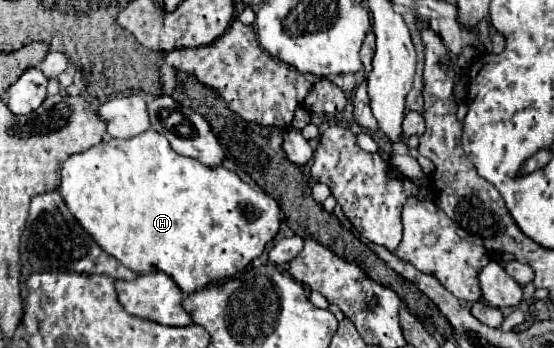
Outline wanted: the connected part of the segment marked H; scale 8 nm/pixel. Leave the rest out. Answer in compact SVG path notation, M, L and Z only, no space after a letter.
M155 130L129 140L105 136L87 152L69 156L61 168L59 192L69 212L107 254L137 274L165 272L185 294L245 270L277 236L281 224L279 206L269 194L251 188L223 166L209 168L193 158L179 156L169 140Z

